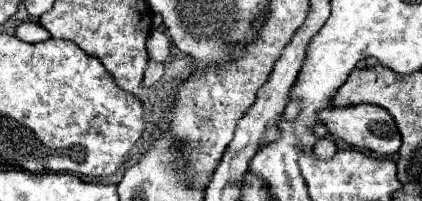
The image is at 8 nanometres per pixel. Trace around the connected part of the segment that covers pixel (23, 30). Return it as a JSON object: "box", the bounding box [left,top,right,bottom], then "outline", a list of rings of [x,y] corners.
{"box":[16,22,50,44],"outline":[[[22,22],[22,24],[18,24],[18,28],[16,28],[16,38],[34,44],[34,42],[44,42],[44,40],[48,40],[50,34],[48,34],[40,24]]]}

